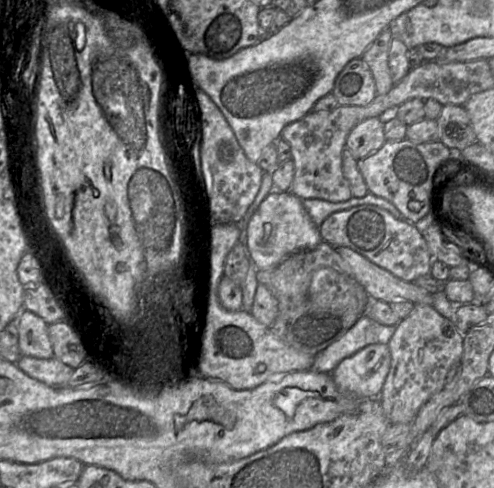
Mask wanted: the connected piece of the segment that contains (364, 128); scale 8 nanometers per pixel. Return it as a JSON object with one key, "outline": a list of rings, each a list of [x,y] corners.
{"outline":[[[372,117],[358,123],[349,132],[345,147],[356,160],[379,150],[385,143],[384,118]]]}

